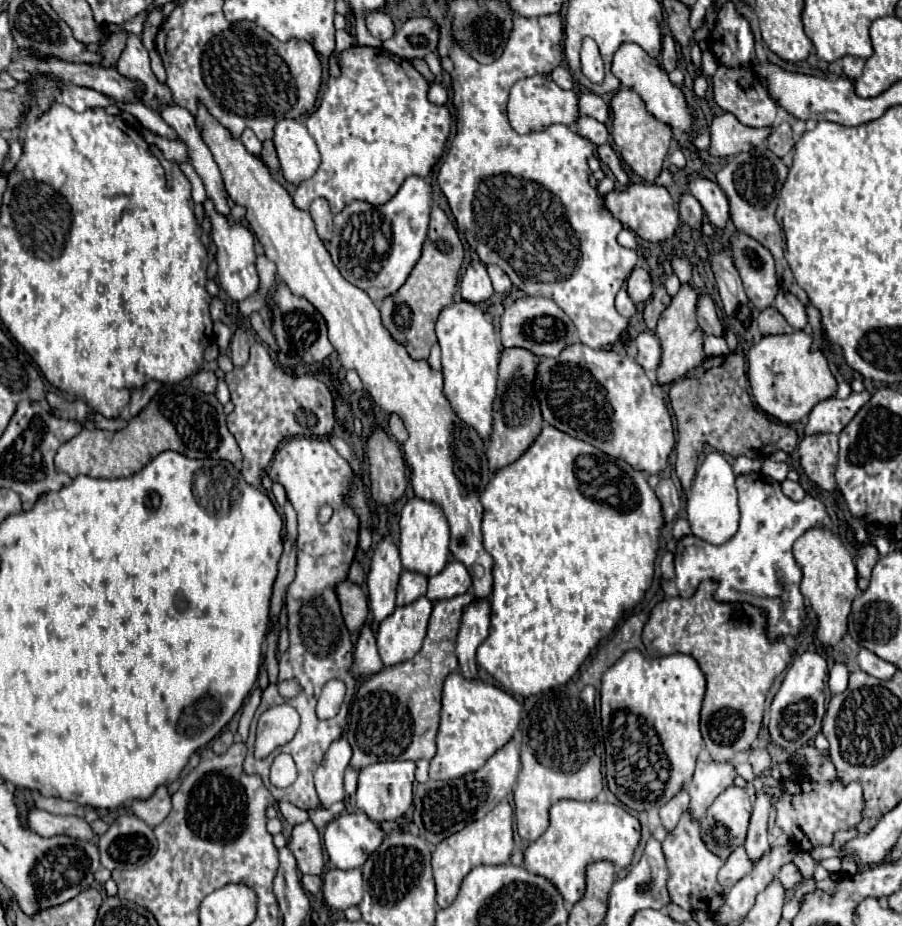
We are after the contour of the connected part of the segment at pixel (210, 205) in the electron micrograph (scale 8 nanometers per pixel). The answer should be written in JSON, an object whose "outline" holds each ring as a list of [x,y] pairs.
{"outline":[[[207,199],[203,203],[203,211],[205,211],[205,217],[211,221],[211,239],[217,245],[215,261],[219,265],[217,277],[219,277],[221,289],[231,299],[245,299],[245,297],[253,295],[259,287],[259,277],[257,277],[257,271],[255,271],[257,255],[255,255],[255,249],[253,249],[253,243],[255,243],[253,233],[245,225],[241,225],[239,221],[229,221],[225,215],[221,215],[215,209],[215,203],[211,199]]]}

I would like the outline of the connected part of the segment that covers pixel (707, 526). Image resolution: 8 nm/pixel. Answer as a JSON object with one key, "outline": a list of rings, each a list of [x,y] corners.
{"outline":[[[717,451],[709,453],[701,463],[701,467],[697,469],[693,487],[687,495],[687,519],[693,529],[693,535],[711,545],[723,545],[737,533],[739,507],[737,507],[735,475],[727,459]]]}

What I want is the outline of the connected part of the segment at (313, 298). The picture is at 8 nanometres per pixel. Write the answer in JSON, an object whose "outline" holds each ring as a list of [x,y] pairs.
{"outline":[[[199,101],[195,125],[205,145],[213,151],[227,195],[247,209],[249,227],[261,241],[267,259],[277,265],[281,281],[287,283],[295,295],[305,297],[325,317],[329,341],[339,353],[341,363],[345,369],[355,369],[359,373],[371,399],[383,411],[397,413],[403,419],[409,431],[409,439],[403,445],[403,457],[411,469],[413,491],[417,497],[433,501],[443,509],[451,531],[449,549],[453,557],[465,563],[469,575],[473,577],[475,597],[489,597],[493,585],[493,559],[483,547],[483,507],[479,501],[479,495],[491,477],[485,441],[471,425],[463,423],[449,405],[449,399],[443,393],[443,373],[433,371],[427,361],[409,357],[407,349],[397,343],[381,323],[379,309],[373,305],[369,295],[345,281],[339,269],[333,265],[323,241],[317,235],[309,211],[295,207],[291,195],[271,177],[265,163],[251,155],[245,145],[235,139],[215,117],[211,117],[205,105]]]}

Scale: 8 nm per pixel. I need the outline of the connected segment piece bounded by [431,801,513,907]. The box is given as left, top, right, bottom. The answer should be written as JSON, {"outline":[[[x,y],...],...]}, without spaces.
{"outline":[[[501,801],[493,811],[489,811],[483,819],[469,823],[459,833],[443,839],[431,857],[433,877],[437,885],[437,905],[449,907],[457,897],[459,885],[463,877],[477,865],[503,865],[509,861],[513,849],[513,811],[509,801]]]}

